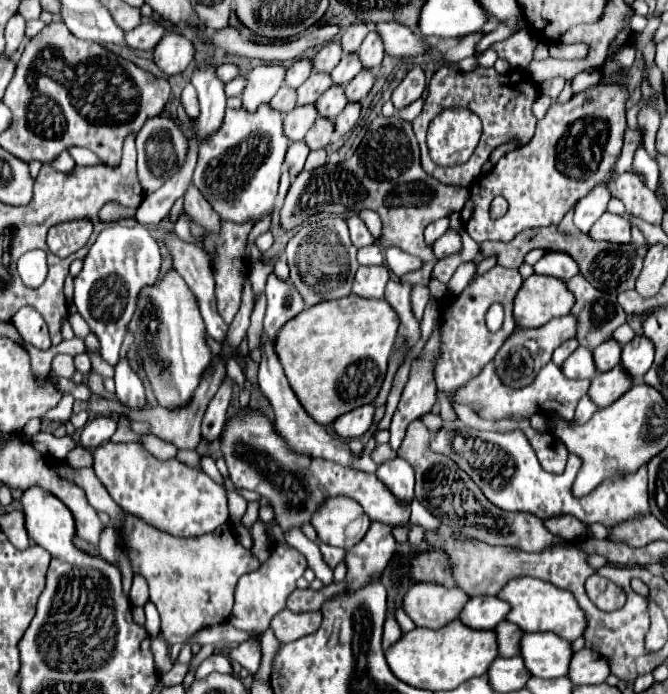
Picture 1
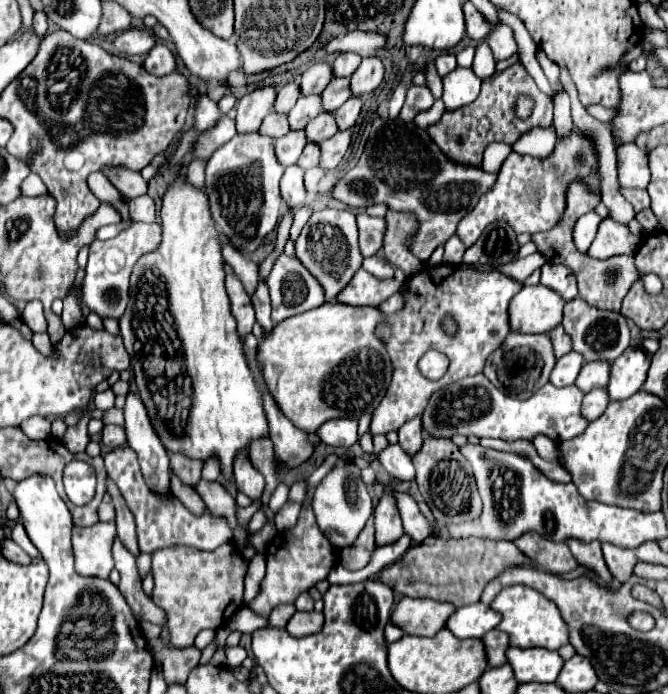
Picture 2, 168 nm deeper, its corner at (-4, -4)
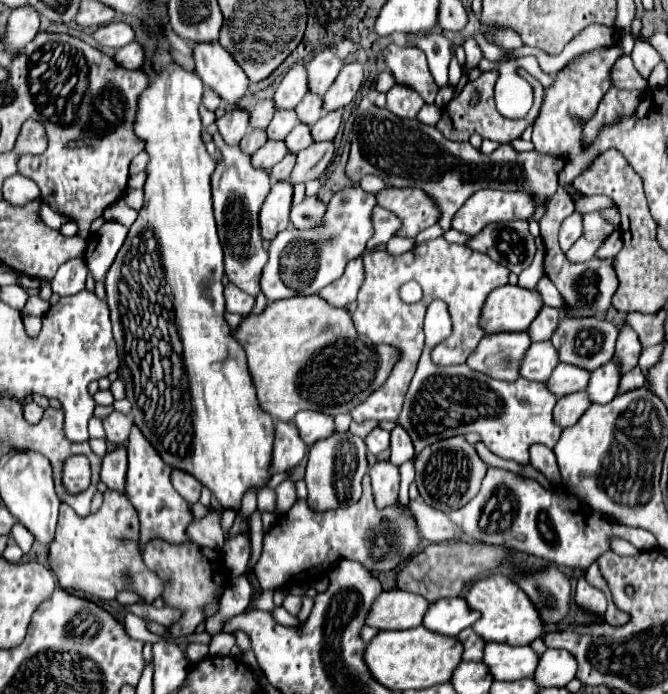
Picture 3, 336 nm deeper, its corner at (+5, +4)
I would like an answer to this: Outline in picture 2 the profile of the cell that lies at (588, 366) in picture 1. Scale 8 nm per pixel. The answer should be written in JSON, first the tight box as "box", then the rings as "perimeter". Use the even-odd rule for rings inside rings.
{"box":[550,351,584,387],"perimeter":[[[576,351],[562,355],[560,359],[556,359],[556,365],[550,373],[550,383],[556,387],[574,385],[576,375],[580,373],[582,365],[584,365],[584,359],[580,359],[580,355],[576,355]]]}

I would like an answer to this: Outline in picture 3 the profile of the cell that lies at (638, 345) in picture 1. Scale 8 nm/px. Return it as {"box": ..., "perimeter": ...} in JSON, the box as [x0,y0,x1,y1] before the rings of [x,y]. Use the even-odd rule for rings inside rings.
{"box":[587,361,621,403],"perimeter":[[[609,361],[603,367],[595,369],[587,385],[591,403],[609,403],[619,391],[619,381],[621,381],[621,373],[619,367],[615,367],[615,363]]]}

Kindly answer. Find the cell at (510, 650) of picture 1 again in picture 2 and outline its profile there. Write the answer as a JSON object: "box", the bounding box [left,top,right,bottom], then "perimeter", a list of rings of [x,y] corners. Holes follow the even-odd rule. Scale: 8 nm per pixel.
{"box":[482,629,508,667],"perimeter":[[[498,629],[488,631],[482,637],[484,643],[484,651],[486,651],[486,659],[488,659],[488,667],[496,667],[496,665],[504,665],[504,651],[508,649],[508,635],[504,635]]]}

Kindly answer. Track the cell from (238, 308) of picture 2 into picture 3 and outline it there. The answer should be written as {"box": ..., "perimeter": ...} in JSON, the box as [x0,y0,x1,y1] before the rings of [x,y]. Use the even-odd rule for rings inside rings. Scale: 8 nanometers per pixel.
{"box":[225,283,255,315],"perimeter":[[[233,283],[225,285],[225,305],[229,313],[239,313],[239,315],[247,315],[253,307],[255,299],[251,295],[247,295],[245,291],[241,291],[239,287],[235,287]]]}

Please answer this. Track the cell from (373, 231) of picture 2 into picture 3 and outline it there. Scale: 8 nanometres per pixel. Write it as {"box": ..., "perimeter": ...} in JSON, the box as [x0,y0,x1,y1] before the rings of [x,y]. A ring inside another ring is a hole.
{"box":[367,207,401,249],"perimeter":[[[375,207],[375,211],[373,211],[373,229],[375,229],[375,233],[369,239],[367,249],[375,249],[379,245],[385,245],[399,227],[401,227],[401,221],[395,215],[391,215],[391,211],[387,211],[383,207]]]}

